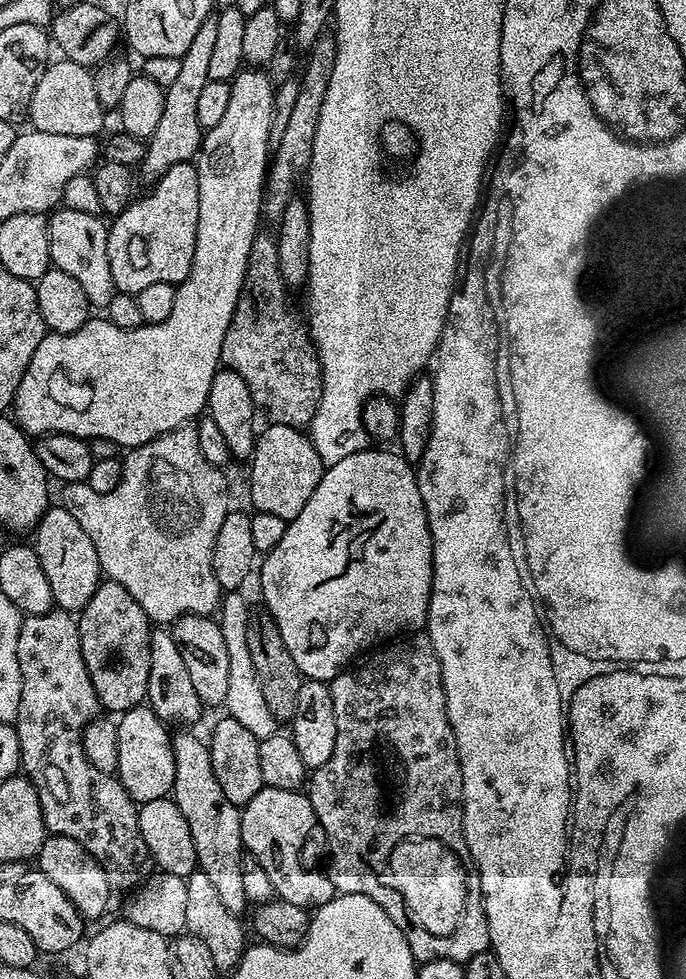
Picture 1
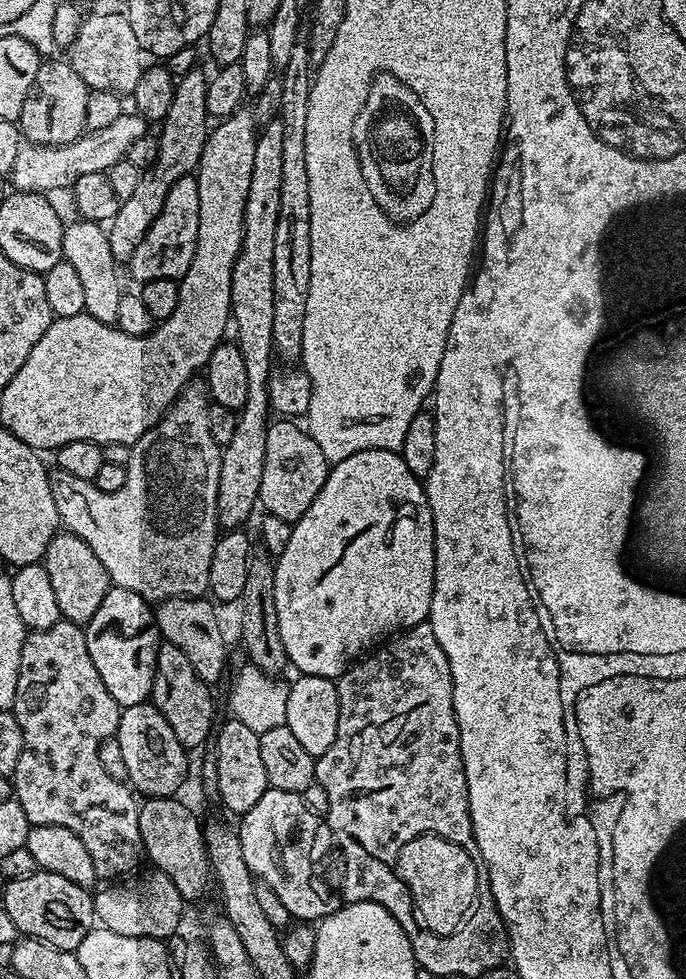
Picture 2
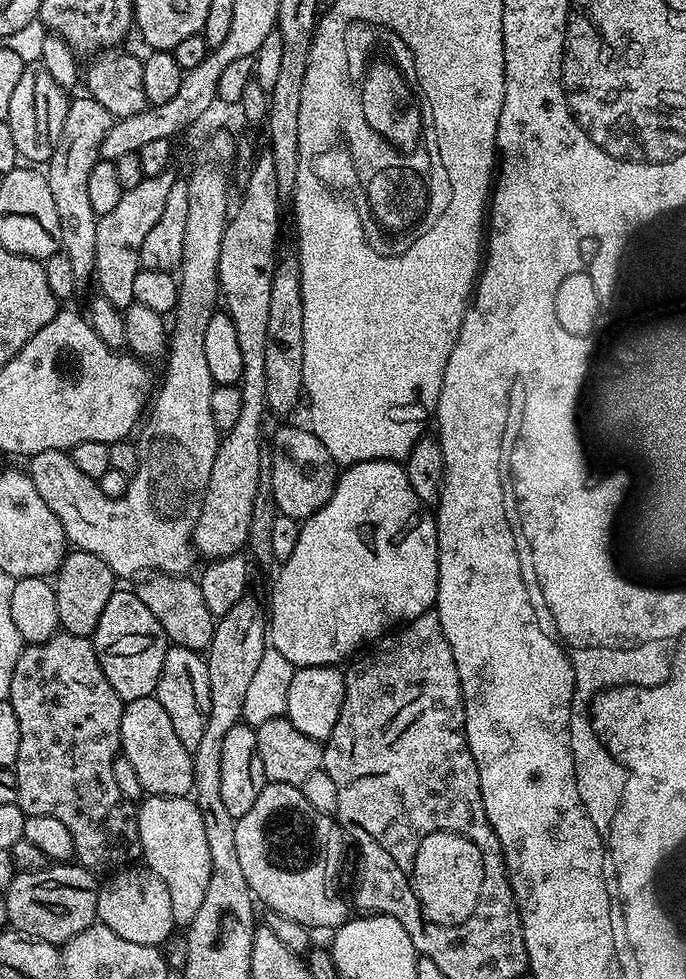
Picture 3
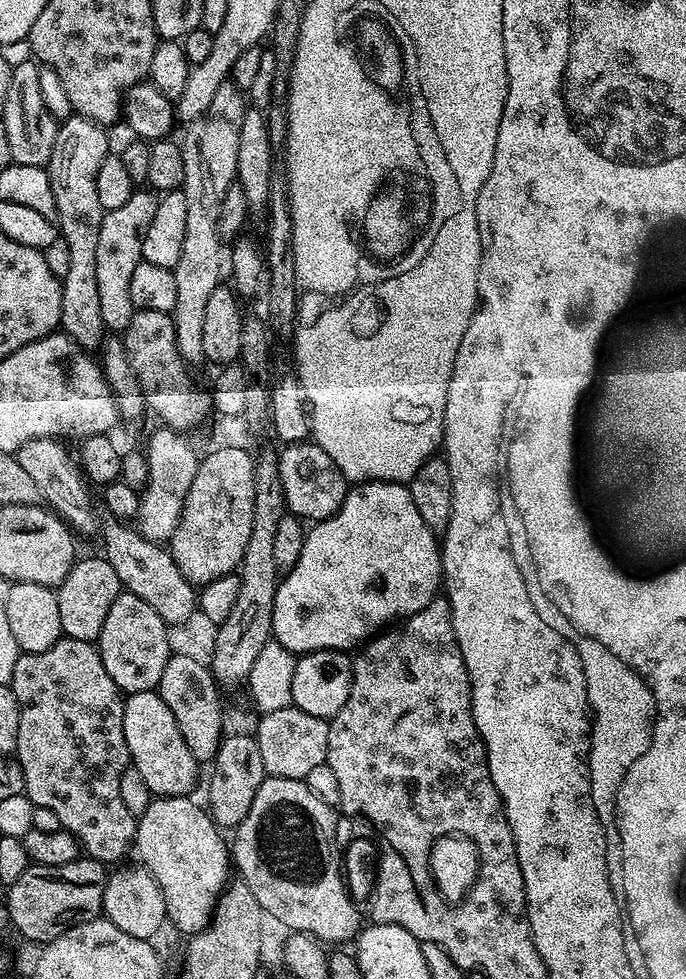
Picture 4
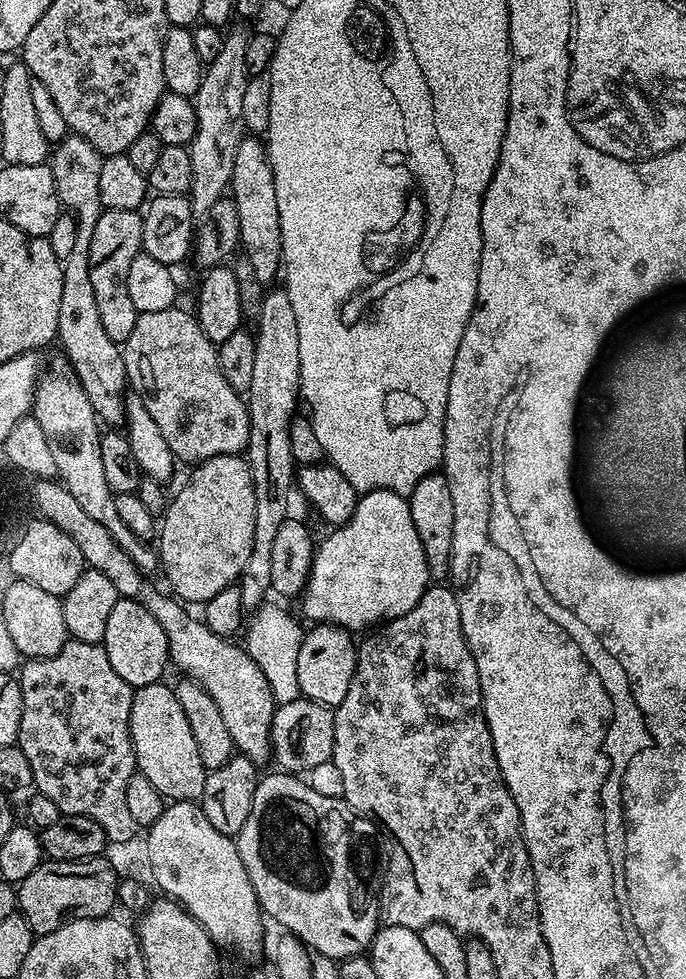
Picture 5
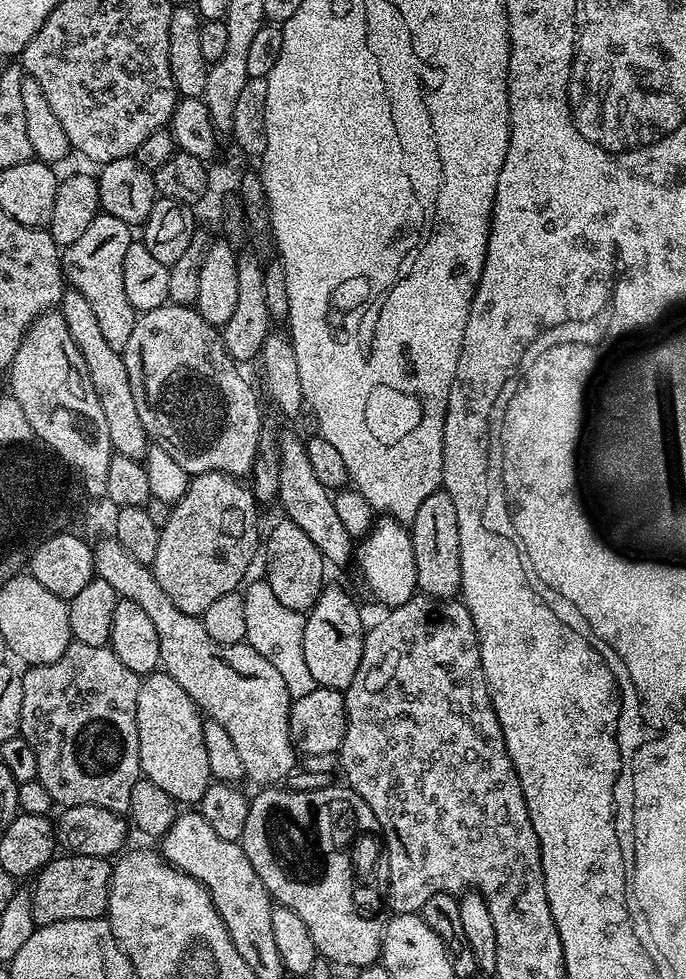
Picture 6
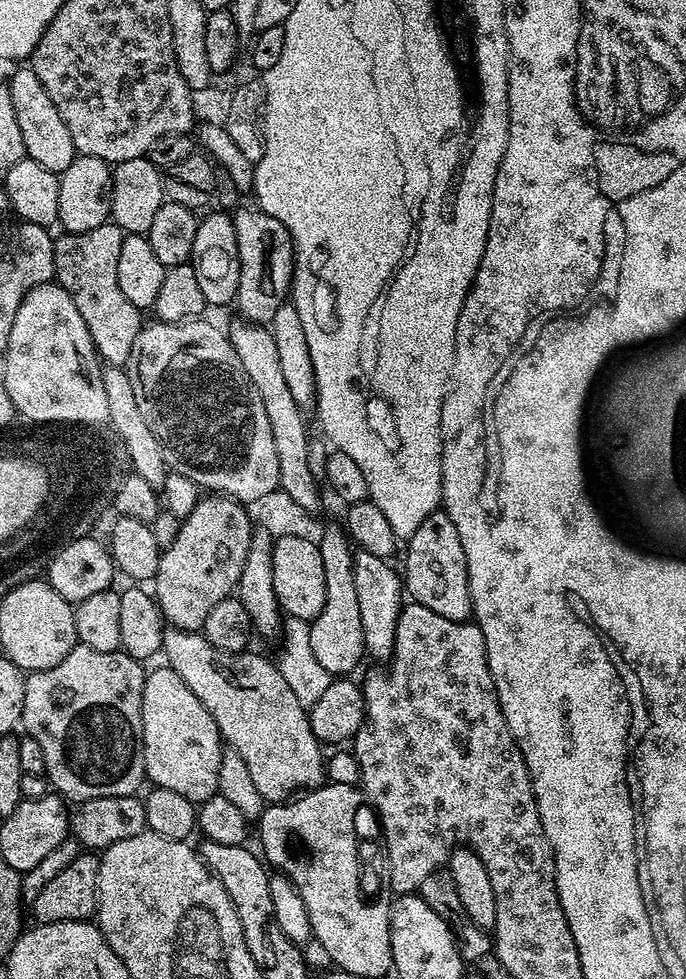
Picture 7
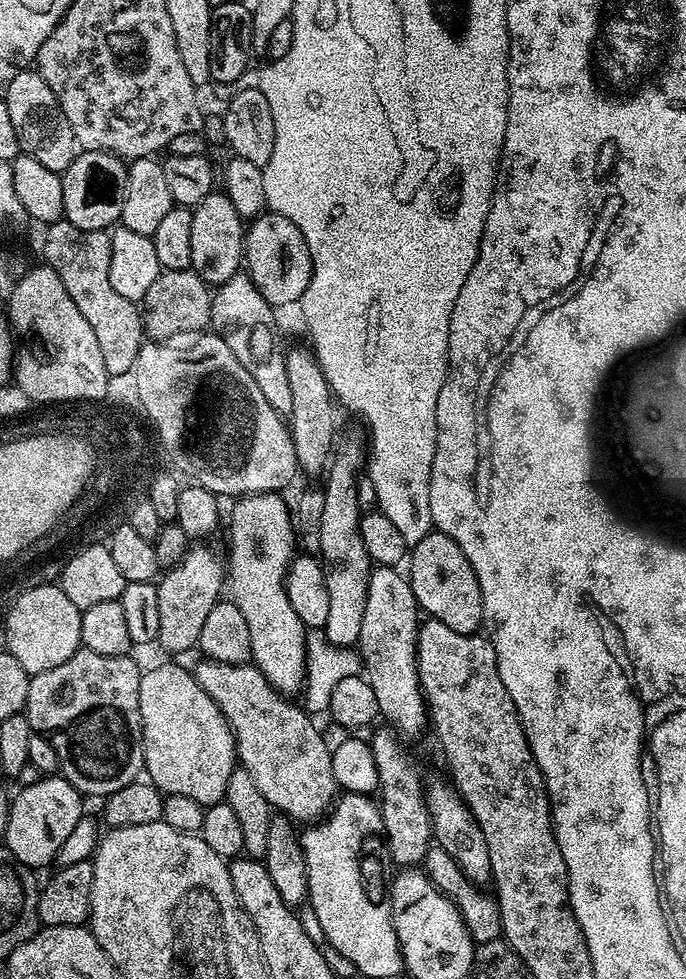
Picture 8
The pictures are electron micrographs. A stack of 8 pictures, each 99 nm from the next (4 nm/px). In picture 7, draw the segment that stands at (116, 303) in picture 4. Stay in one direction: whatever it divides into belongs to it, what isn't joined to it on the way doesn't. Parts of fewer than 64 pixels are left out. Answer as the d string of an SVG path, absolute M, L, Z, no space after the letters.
M114 223L103 224L94 230L85 232L69 232L55 237L54 266L56 267L55 283L61 284L74 298L74 306L78 306L78 314L82 314L82 322L86 322L86 330L90 330L90 338L96 347L96 355L105 365L124 368L130 358L130 349L138 338L142 327L142 309L134 306L126 294L122 294L122 286L118 286L118 253L122 251L125 233Z

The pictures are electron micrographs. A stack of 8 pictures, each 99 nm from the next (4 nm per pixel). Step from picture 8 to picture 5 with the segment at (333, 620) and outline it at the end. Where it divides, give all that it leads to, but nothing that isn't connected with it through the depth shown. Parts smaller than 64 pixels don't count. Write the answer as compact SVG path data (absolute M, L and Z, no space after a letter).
M318 624L304 632L304 640L298 650L298 686L303 699L324 704L335 709L346 698L356 669L358 644L353 633L334 624Z

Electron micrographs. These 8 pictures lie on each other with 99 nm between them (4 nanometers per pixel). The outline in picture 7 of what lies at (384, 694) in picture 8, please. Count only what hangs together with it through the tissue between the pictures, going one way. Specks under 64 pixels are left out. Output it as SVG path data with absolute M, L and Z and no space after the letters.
M353 551L354 590L358 594L358 610L362 613L364 651L376 660L391 661L394 638L398 630L400 611L406 603L406 589L401 573L391 568L391 563L374 558L374 554Z

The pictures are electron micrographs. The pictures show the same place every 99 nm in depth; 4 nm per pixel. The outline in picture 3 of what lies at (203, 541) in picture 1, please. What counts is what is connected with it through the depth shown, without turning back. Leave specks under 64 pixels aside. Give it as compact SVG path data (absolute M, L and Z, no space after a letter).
M228 132L214 133L205 142L204 149L200 152L200 161L186 177L190 211L189 217L186 218L186 239L182 242L182 258L178 269L178 302L170 320L170 339L166 344L168 365L164 368L164 385L157 396L155 393L150 411L139 429L140 440L135 441L137 468L130 476L126 494L122 494L122 498L117 500L101 496L99 483L86 478L86 474L82 474L82 470L74 466L67 451L40 452L27 461L26 471L34 482L34 490L42 494L42 502L46 502L46 506L54 510L58 522L62 522L67 543L73 549L102 558L102 562L110 566L117 578L136 575L139 577L141 574L179 576L191 573L194 526L200 517L200 508L204 504L204 495L210 482L210 470L214 470L214 458L218 454L222 439L222 433L214 422L214 414L210 414L210 394L214 385L206 363L205 339L206 326L213 312L217 311L218 301L221 299L218 254L222 250L222 234L226 230L230 215L230 165L235 158L236 144L235 135L231 136Z

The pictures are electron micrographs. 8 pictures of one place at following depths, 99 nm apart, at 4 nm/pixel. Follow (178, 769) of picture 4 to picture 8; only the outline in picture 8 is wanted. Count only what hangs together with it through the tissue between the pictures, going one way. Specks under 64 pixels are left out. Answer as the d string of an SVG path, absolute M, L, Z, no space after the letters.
M160 664L143 673L138 706L144 735L144 772L161 793L186 794L205 806L219 804L226 782L238 766L236 739L222 710L198 686L195 675L180 664Z

